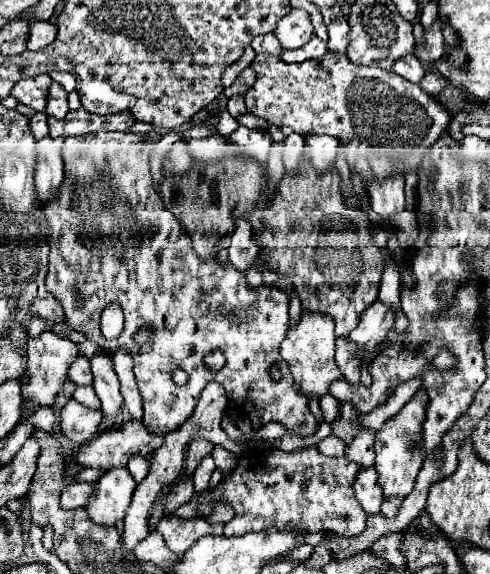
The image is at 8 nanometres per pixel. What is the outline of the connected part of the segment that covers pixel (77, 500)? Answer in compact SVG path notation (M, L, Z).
M69 483L65 487L65 493L61 493L61 507L63 509L75 509L85 507L87 499L93 495L93 483Z

